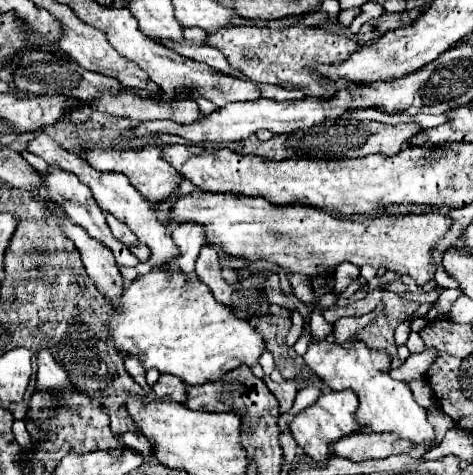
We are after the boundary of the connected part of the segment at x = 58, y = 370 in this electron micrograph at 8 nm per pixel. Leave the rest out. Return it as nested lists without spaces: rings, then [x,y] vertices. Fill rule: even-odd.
[[[40,349],[36,353],[36,361],[38,361],[38,373],[36,373],[38,387],[54,389],[56,385],[60,387],[60,385],[68,383],[66,371],[54,361],[54,357],[52,357],[52,353],[48,349]]]

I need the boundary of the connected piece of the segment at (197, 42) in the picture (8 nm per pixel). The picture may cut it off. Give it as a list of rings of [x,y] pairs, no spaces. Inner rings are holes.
[[[192,27],[192,29],[184,29],[184,45],[164,45],[164,47],[176,51],[182,57],[206,63],[216,71],[238,75],[238,71],[228,65],[228,61],[224,59],[224,55],[218,49],[204,45],[204,37],[206,37],[206,33],[200,27]]]

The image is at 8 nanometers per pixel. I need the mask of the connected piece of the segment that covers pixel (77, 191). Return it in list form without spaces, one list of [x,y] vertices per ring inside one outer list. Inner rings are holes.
[[[48,165],[48,171],[44,173],[44,187],[46,187],[46,191],[48,191],[48,199],[50,199],[52,203],[60,205],[60,209],[64,209],[64,213],[68,213],[68,217],[70,217],[72,221],[76,221],[76,225],[80,225],[82,229],[86,229],[90,237],[96,237],[96,241],[100,241],[104,247],[108,247],[108,249],[114,253],[118,265],[128,267],[128,265],[136,265],[136,263],[138,263],[138,259],[130,257],[132,253],[130,253],[122,243],[118,243],[118,241],[112,237],[110,227],[106,225],[104,213],[102,213],[102,209],[98,207],[98,203],[96,203],[94,197],[92,197],[92,191],[90,191],[84,183],[80,183],[76,175],[64,173],[64,169],[56,169],[54,165]]]

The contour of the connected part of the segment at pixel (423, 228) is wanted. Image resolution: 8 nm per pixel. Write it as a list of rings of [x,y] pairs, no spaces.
[[[194,191],[190,195],[178,197],[174,207],[170,209],[168,223],[198,223],[206,227],[206,241],[212,245],[222,247],[232,257],[244,257],[248,261],[272,261],[278,263],[288,273],[302,273],[302,275],[316,275],[316,269],[334,271],[340,263],[348,261],[356,267],[372,265],[376,269],[390,269],[398,275],[410,275],[416,279],[418,285],[428,283],[434,279],[436,267],[430,265],[432,249],[450,229],[452,219],[432,211],[426,215],[388,215],[382,213],[380,217],[372,217],[366,221],[348,221],[334,217],[322,209],[312,209],[310,205],[296,203],[296,205],[274,205],[268,203],[264,197],[244,197],[244,195],[228,195],[228,193],[204,193]]]

